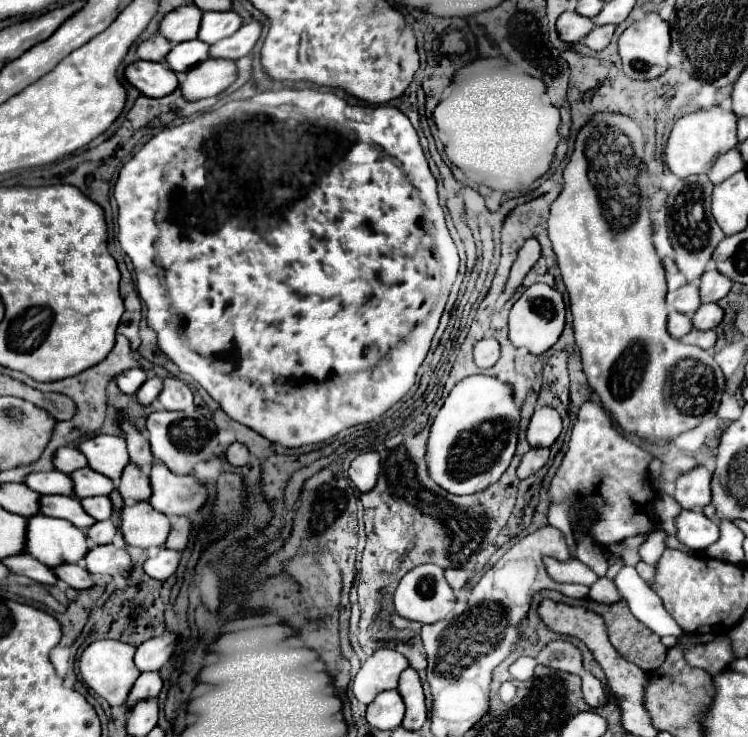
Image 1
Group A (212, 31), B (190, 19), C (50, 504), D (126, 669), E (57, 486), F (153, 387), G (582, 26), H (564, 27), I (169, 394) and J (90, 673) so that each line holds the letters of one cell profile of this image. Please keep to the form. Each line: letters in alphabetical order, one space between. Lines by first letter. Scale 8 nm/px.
A
B
C
D J
E
F
G H
I

